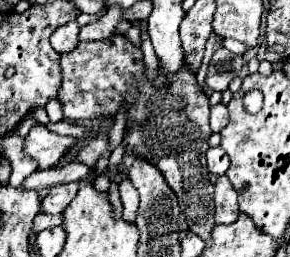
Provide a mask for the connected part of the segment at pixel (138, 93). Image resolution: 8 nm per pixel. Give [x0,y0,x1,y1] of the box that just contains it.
[56,35,214,239]

